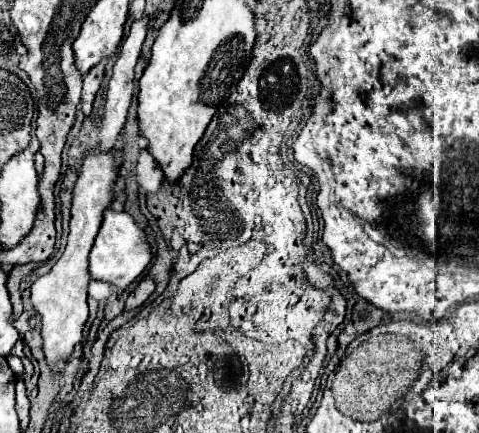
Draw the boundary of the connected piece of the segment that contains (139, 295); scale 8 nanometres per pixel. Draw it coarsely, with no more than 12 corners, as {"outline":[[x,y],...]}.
{"outline":[[141,279],[127,297],[125,311],[147,301],[155,289],[153,279]]}

